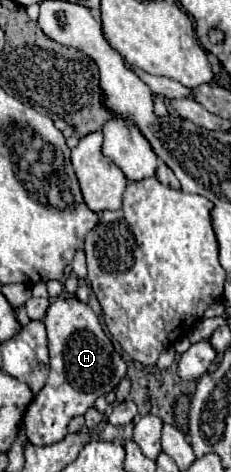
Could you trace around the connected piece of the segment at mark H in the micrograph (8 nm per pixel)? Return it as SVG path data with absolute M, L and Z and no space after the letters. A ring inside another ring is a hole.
M56 296L44 316L50 348L50 376L26 410L26 436L34 446L50 446L64 440L66 426L74 416L94 406L98 396L106 396L126 374L122 356L104 334L94 310L76 296Z

